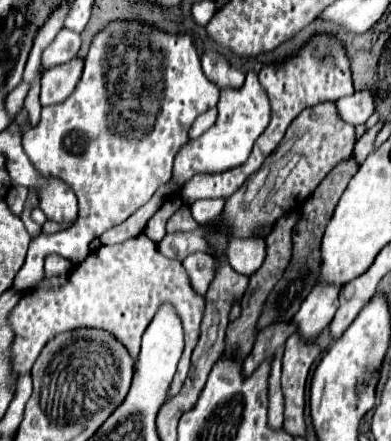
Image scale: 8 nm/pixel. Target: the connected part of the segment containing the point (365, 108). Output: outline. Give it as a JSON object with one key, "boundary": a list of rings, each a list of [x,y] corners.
{"boundary":[[[357,91],[351,97],[343,97],[337,99],[337,113],[341,115],[341,119],[345,119],[345,123],[357,127],[363,125],[371,115],[373,115],[373,97],[369,91]]]}

